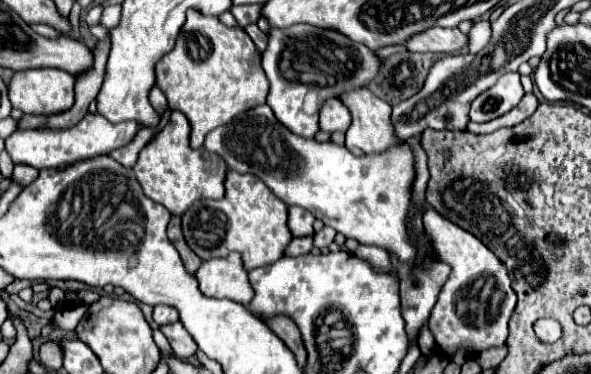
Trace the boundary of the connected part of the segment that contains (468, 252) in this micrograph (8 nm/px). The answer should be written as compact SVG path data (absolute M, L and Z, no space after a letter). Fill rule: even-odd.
M431 207L423 215L423 227L433 237L433 247L437 249L437 257L441 257L441 261L451 265L451 275L449 275L447 283L443 285L441 297L439 297L437 305L433 307L433 313L429 317L429 331L433 333L435 343L439 345L439 349L445 355L453 355L453 351L457 351L457 349L465 349L467 353L481 353L485 349L505 345L507 323L509 323L509 319L515 311L515 305L517 305L517 295L511 289L511 279L509 279L509 273L507 273L505 265L477 237L473 237L465 229L453 225L451 221L441 217Z

